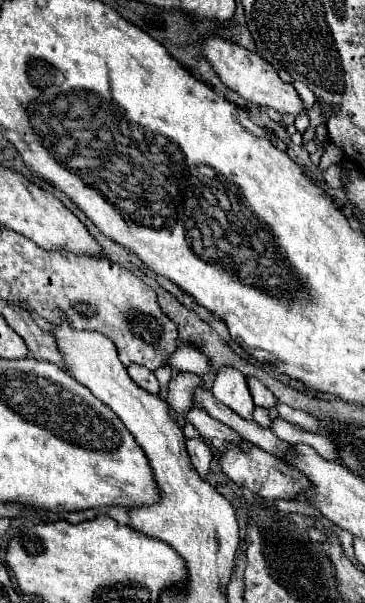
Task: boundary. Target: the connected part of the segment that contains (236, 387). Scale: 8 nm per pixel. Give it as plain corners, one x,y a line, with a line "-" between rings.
223,367
217,373
217,379
213,383
211,393
225,403
229,409
233,409
237,415
241,415
243,419
253,419
253,399
249,395
247,383
245,383
245,375
231,369
231,367

